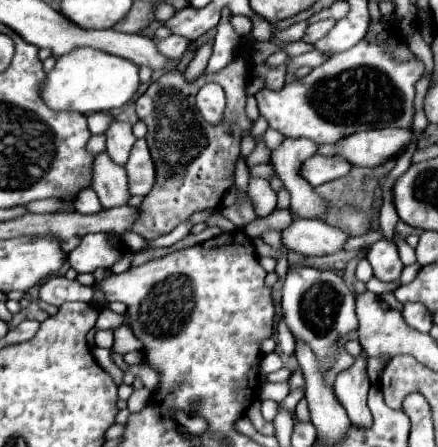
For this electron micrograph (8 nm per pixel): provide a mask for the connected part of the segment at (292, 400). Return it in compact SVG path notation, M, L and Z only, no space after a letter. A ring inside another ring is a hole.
M299 388L299 390L295 390L295 392L291 392L283 402L279 402L279 410L287 410L287 412L293 412L295 410L295 406L297 406L297 402L301 400L305 396L305 390L303 388Z

